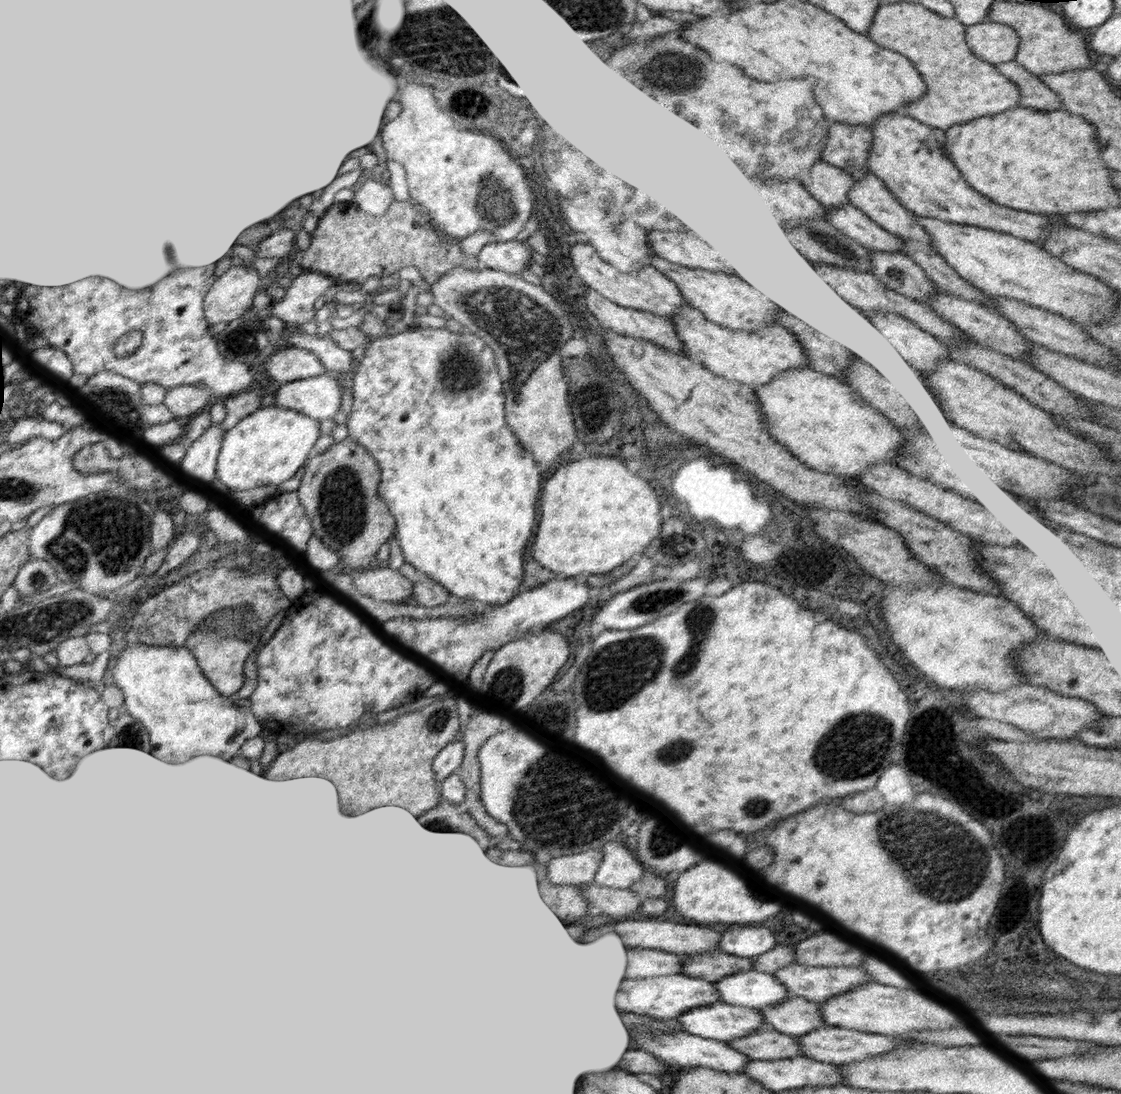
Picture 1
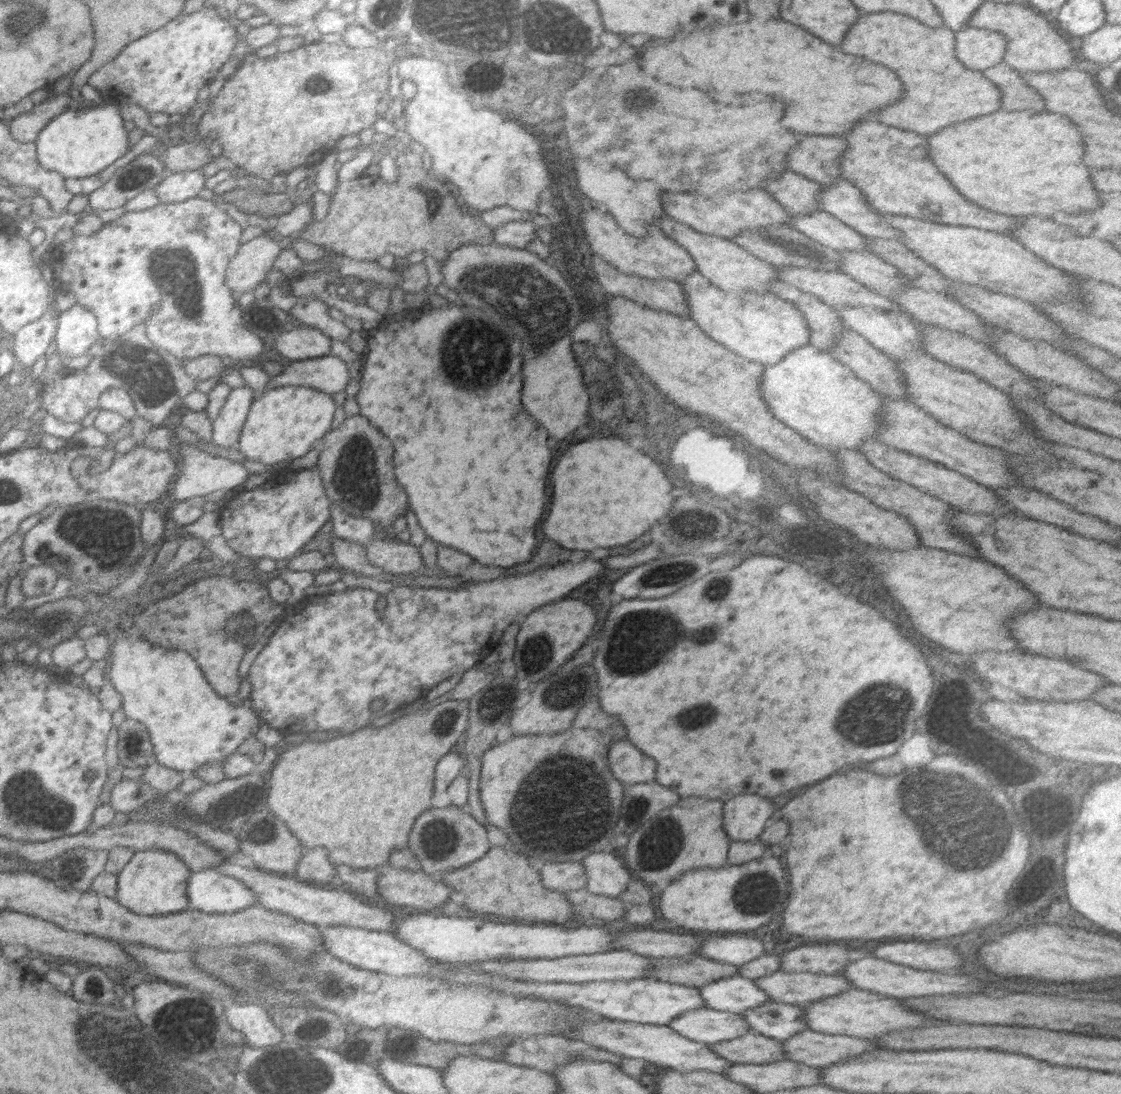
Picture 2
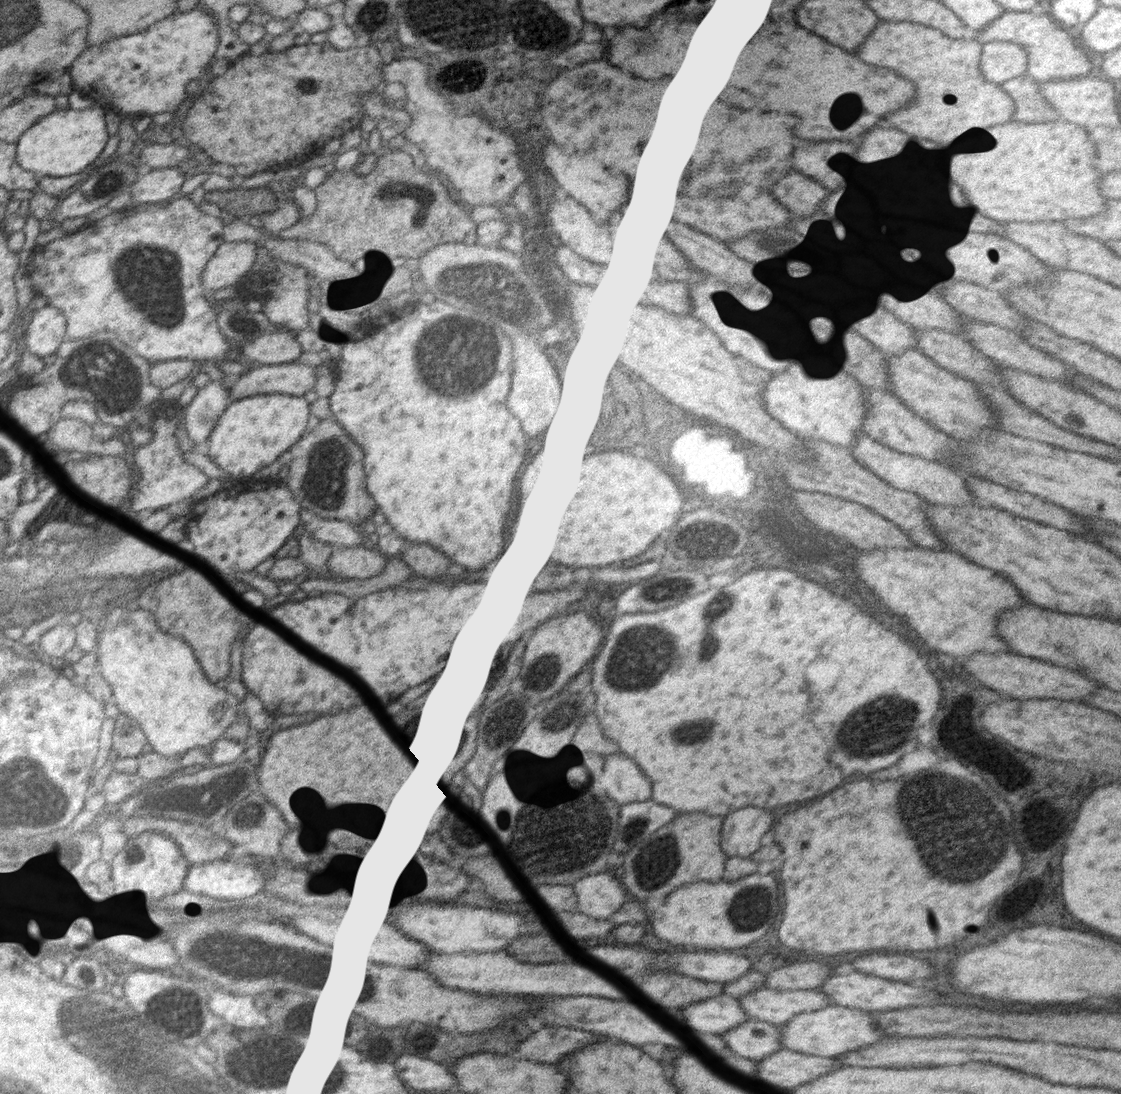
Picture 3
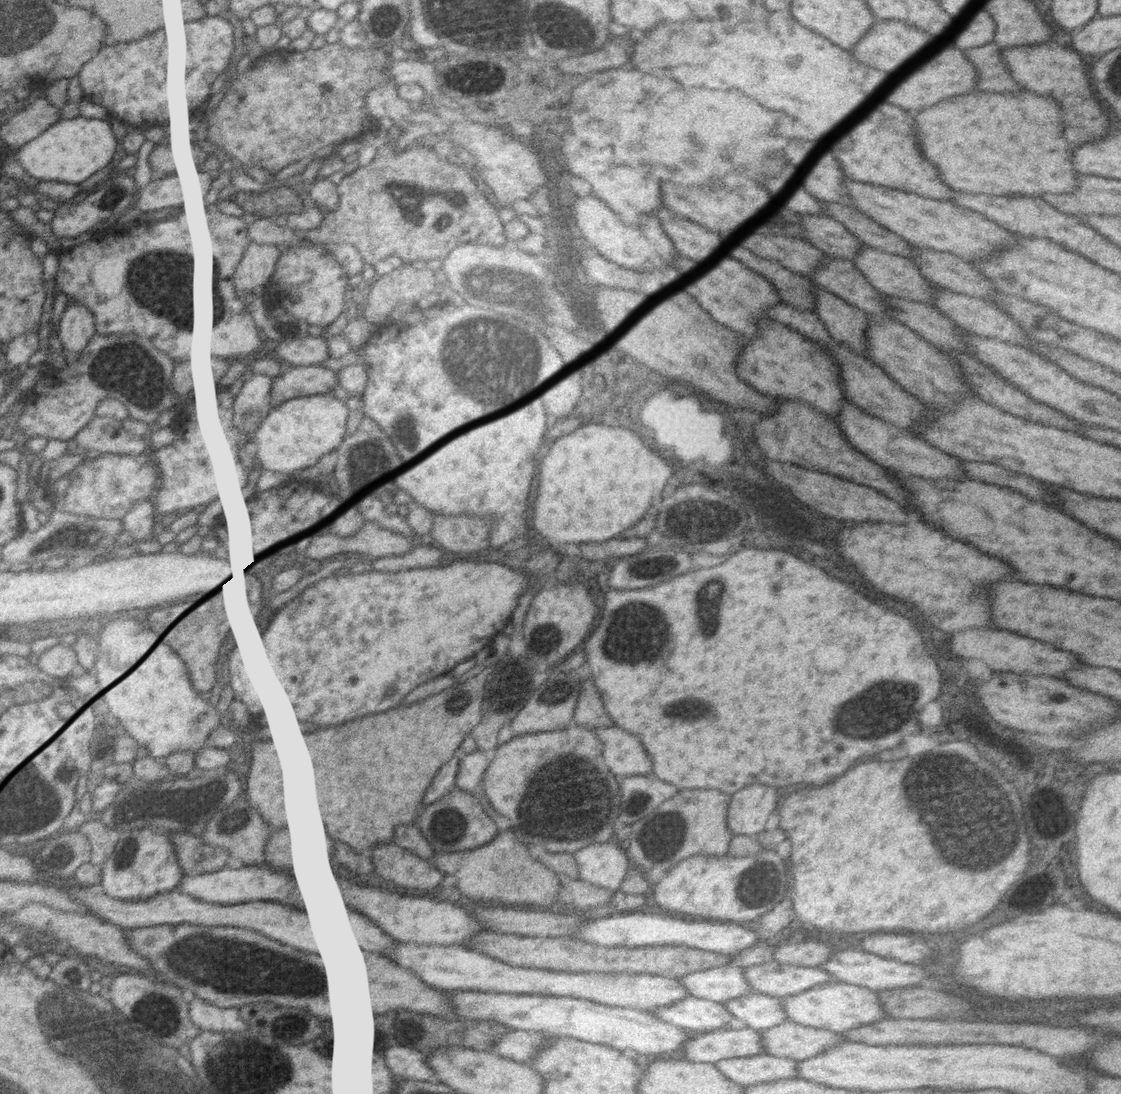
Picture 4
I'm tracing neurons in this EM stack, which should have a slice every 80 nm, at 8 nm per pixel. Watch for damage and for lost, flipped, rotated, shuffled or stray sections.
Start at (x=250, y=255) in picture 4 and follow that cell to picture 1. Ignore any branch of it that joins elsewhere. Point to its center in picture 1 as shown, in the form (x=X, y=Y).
(x=231, y=299)

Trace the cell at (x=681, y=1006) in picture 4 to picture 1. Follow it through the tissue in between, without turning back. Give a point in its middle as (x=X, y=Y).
(x=719, y=1021)

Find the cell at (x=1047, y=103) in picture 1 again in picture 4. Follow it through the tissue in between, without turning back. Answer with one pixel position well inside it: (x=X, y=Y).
(x=993, y=77)

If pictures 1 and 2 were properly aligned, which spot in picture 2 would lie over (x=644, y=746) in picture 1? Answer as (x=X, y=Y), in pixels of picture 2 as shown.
(x=673, y=710)

